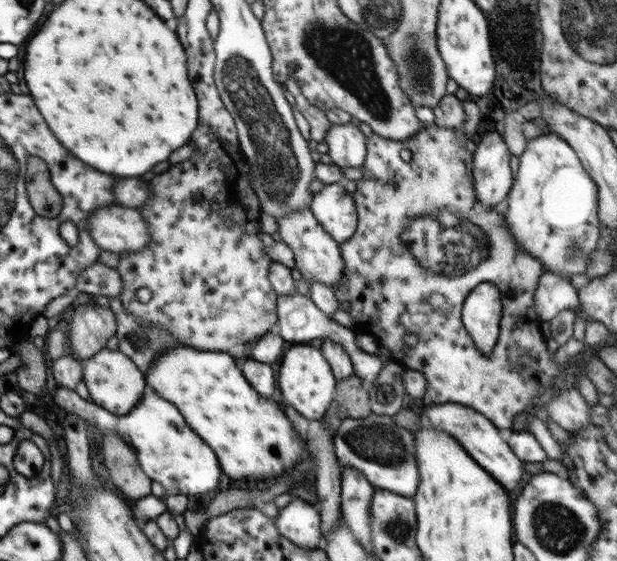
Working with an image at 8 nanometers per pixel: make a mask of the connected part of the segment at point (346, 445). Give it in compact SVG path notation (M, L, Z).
M371 412L371 415L364 418L344 419L334 431L333 445L341 469L357 468L379 490L389 490L412 499L417 493L420 475L415 457L414 435L397 425L391 416Z

